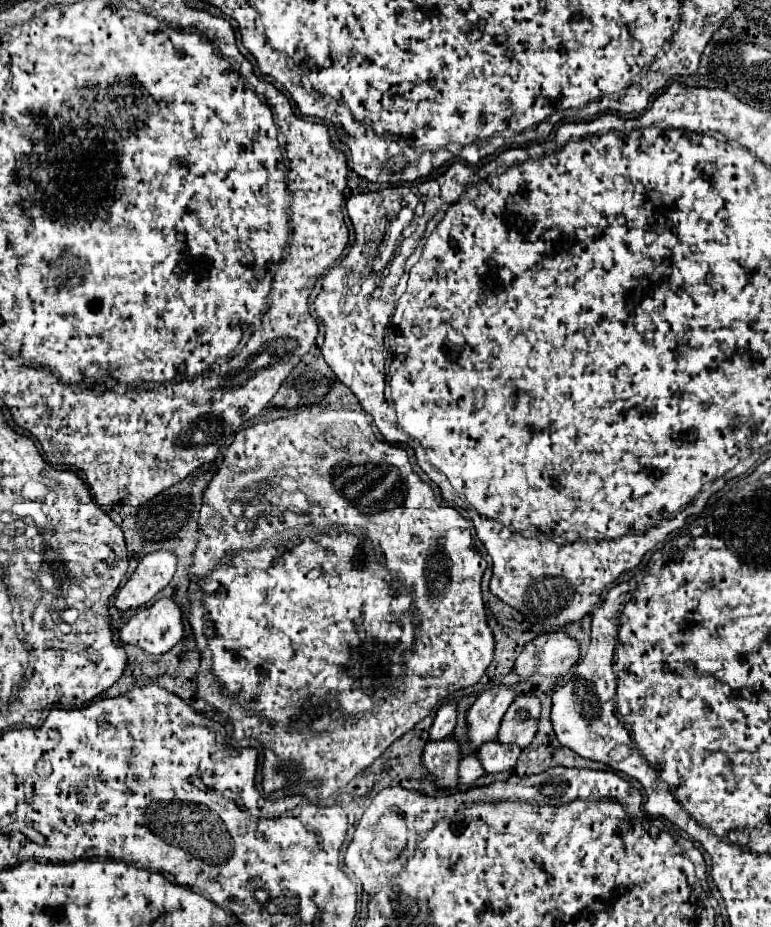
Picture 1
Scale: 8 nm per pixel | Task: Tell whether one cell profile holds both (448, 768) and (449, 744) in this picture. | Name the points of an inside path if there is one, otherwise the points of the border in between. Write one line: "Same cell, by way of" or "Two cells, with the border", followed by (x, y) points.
Same cell, by way of (450, 766)

